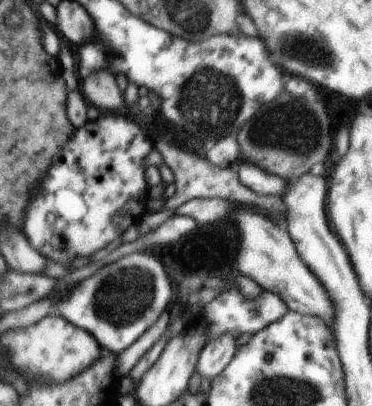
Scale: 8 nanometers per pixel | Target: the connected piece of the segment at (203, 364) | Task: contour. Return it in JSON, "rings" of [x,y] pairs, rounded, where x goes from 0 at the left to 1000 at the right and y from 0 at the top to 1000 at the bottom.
{"rings":[[[616,820],[559,837],[559,850],[540,865],[540,879],[530,892],[527,916],[540,931],[570,938],[599,919],[637,860],[632,847],[640,833],[642,825]]]}

